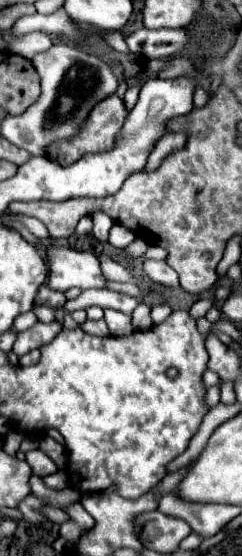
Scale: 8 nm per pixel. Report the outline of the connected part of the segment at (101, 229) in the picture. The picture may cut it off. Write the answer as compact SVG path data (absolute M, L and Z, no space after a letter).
M96 210L96 212L92 212L90 214L90 218L92 218L92 222L94 222L94 228L92 228L92 232L94 232L94 236L98 238L98 240L108 240L108 230L112 228L112 218L106 214L106 212L102 212L102 210Z

